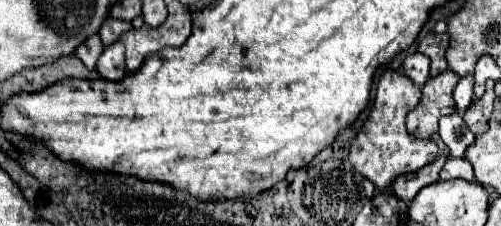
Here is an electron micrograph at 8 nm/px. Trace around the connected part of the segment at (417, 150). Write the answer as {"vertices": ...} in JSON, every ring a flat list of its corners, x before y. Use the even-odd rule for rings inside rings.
{"vertices":[[397,71,383,73,377,85,377,97,373,101,371,113,367,115,363,127,351,139,349,147,351,165,369,181,373,181,379,189,391,185,397,175,419,171,421,167,437,159,437,145,433,141,411,139,405,129,405,117,419,103,419,99,421,89,415,83,411,83,407,75,401,75]]}

